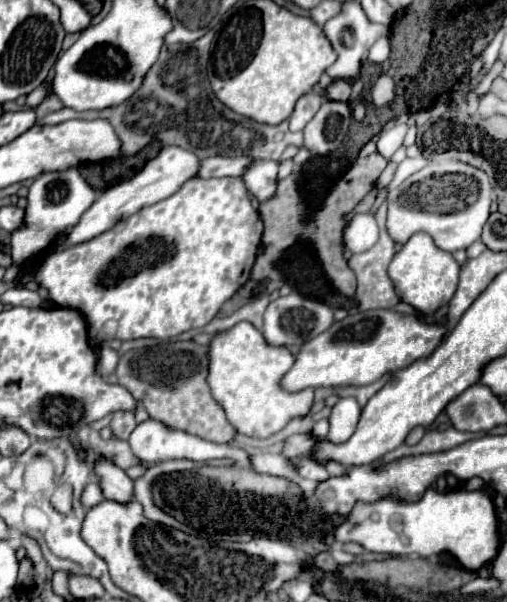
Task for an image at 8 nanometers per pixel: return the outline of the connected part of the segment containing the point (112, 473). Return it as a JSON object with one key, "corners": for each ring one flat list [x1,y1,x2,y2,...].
{"corners":[[102,455,92,459,92,465,106,499,122,505,134,501,134,481,118,465,104,459]]}

